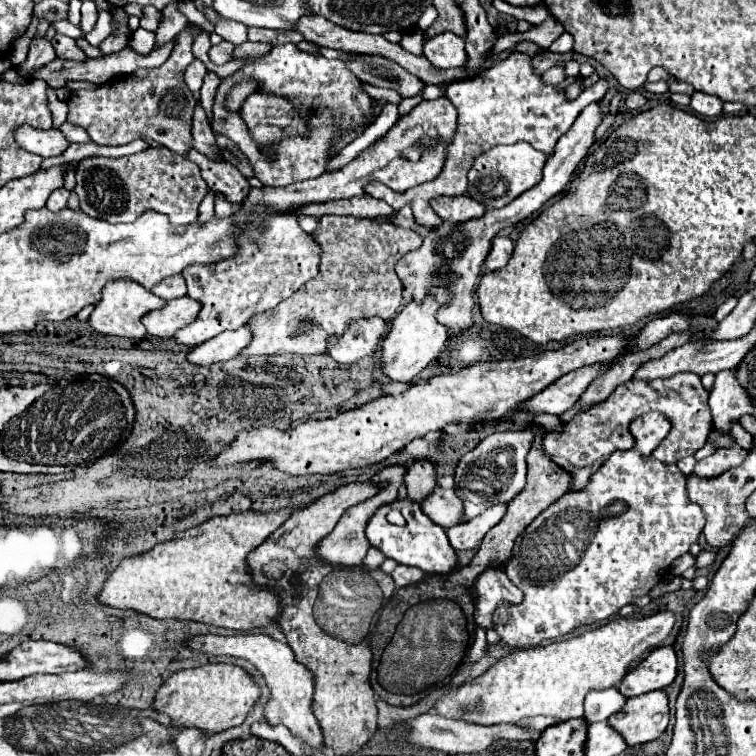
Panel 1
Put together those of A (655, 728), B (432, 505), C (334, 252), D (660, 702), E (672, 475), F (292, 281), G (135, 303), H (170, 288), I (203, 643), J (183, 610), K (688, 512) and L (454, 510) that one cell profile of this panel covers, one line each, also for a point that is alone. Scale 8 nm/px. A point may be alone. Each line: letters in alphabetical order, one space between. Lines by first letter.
A D
B L
C
E K
F
G
H
I
J

